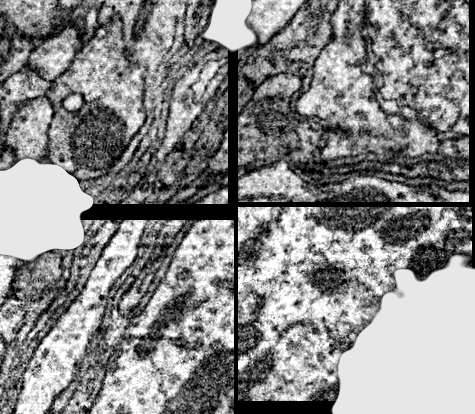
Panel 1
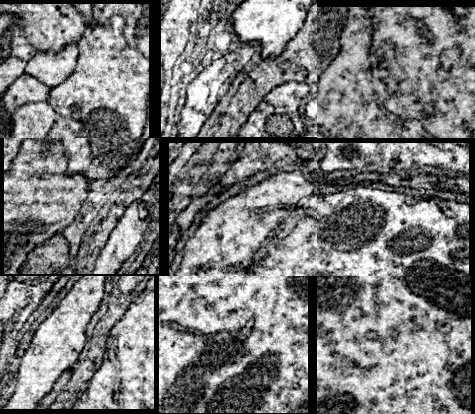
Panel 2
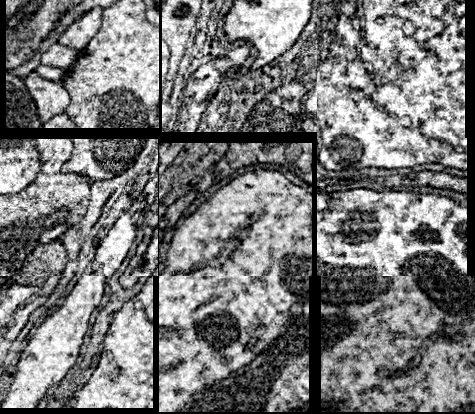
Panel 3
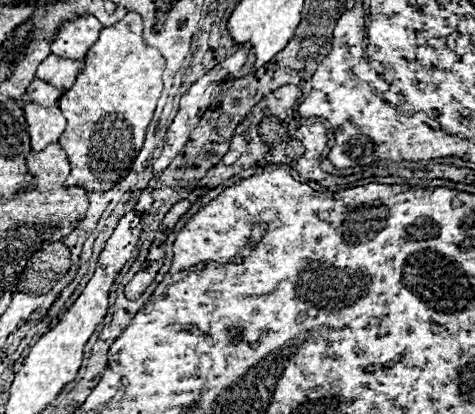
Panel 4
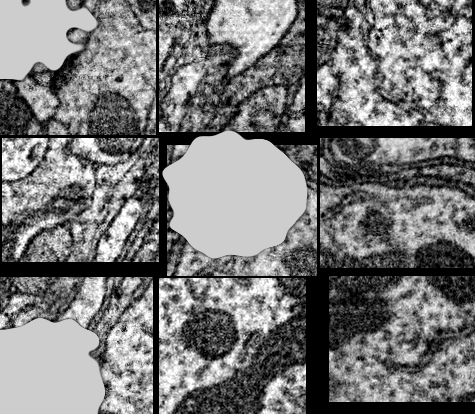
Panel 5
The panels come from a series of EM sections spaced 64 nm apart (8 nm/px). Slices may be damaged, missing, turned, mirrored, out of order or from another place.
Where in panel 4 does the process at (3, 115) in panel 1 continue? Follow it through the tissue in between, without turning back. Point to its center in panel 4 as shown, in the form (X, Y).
(44, 95)

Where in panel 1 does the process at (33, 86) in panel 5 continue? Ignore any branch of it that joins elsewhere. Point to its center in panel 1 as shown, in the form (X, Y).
(28, 135)

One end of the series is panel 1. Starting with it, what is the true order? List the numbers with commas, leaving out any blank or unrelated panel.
1, 2, 4, 3, 5

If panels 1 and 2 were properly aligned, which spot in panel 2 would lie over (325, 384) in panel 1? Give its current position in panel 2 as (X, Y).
(324, 397)

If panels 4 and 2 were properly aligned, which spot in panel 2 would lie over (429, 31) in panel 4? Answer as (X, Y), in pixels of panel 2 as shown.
(435, 36)

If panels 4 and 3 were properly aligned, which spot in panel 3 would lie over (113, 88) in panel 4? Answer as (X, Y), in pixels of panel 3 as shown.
(119, 69)

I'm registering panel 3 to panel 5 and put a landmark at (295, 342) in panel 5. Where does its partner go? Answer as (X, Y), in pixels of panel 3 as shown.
(297, 338)

